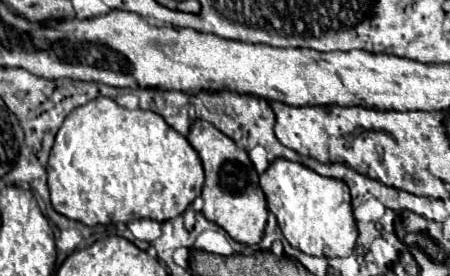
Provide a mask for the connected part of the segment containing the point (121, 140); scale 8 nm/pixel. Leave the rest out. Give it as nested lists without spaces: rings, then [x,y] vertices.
[[[110,97],[92,99],[68,113],[56,133],[46,171],[52,207],[60,215],[88,227],[100,223],[128,223],[134,219],[154,219],[164,223],[184,215],[204,187],[202,161],[184,135],[174,131],[158,113],[146,109],[130,111]]]

